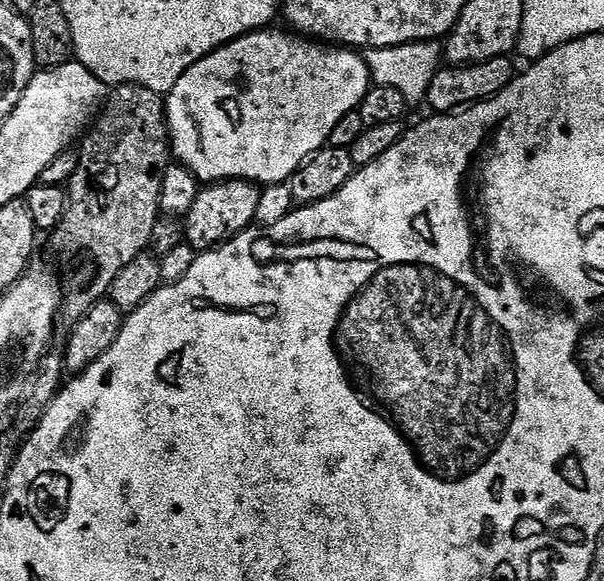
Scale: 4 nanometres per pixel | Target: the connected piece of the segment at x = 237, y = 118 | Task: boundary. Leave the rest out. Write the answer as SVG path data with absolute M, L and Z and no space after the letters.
M257 31L255 33L246 33L243 37L237 39L237 41L231 41L229 45L224 45L220 49L216 49L209 55L209 57L203 57L198 63L194 63L194 67L190 67L182 75L182 79L178 79L176 84L171 91L166 95L166 108L168 110L168 140L170 142L170 153L173 158L179 164L183 165L184 168L189 169L192 174L195 175L196 180L201 183L251 183L253 185L259 185L261 187L267 187L269 185L283 185L297 171L300 170L300 166L305 161L309 160L313 155L320 152L321 149L325 148L329 144L334 127L343 119L347 113L354 113L359 110L362 99L367 95L370 88L370 74L368 72L368 62L359 52L353 51L348 47L329 47L324 43L317 43L312 39L305 39L300 35L293 35L291 32L288 33L272 33L273 31Z

